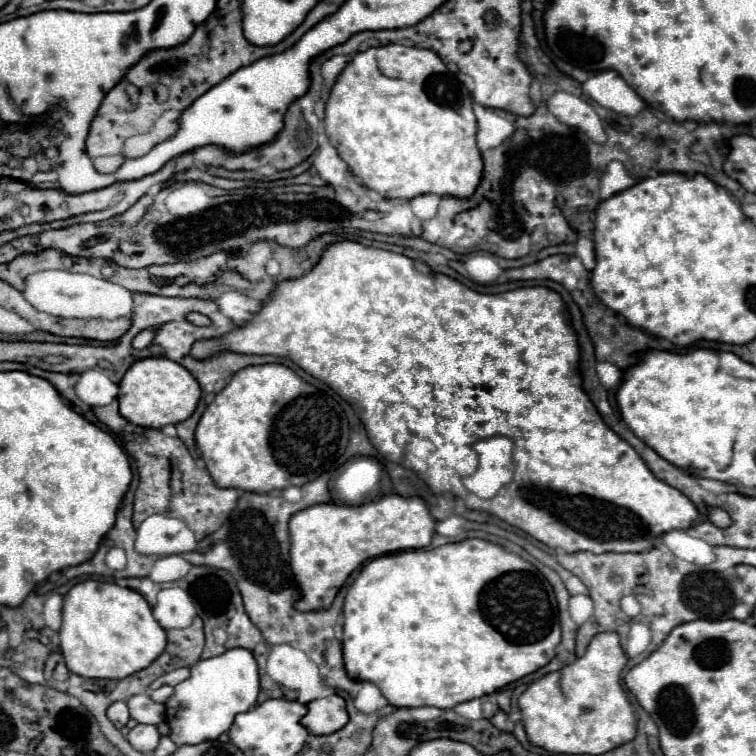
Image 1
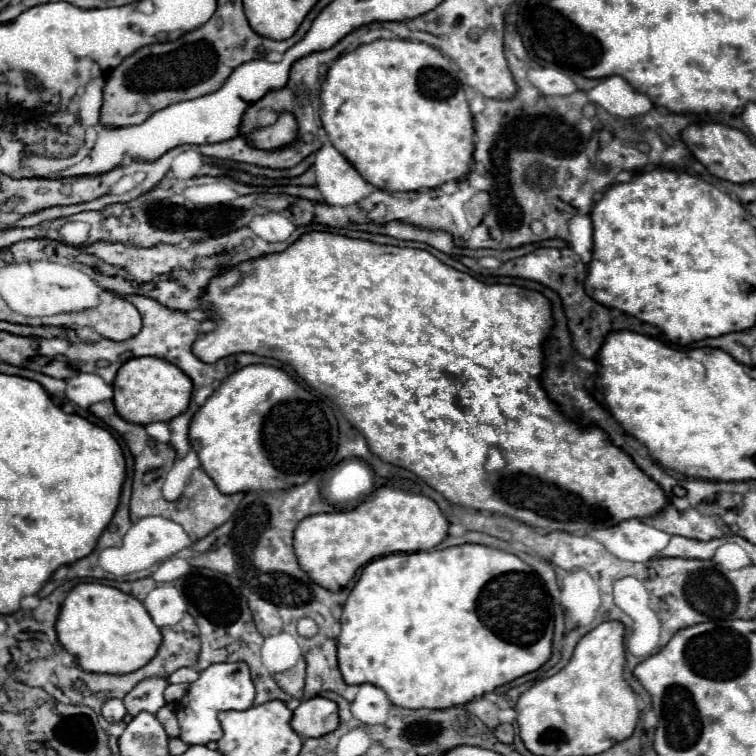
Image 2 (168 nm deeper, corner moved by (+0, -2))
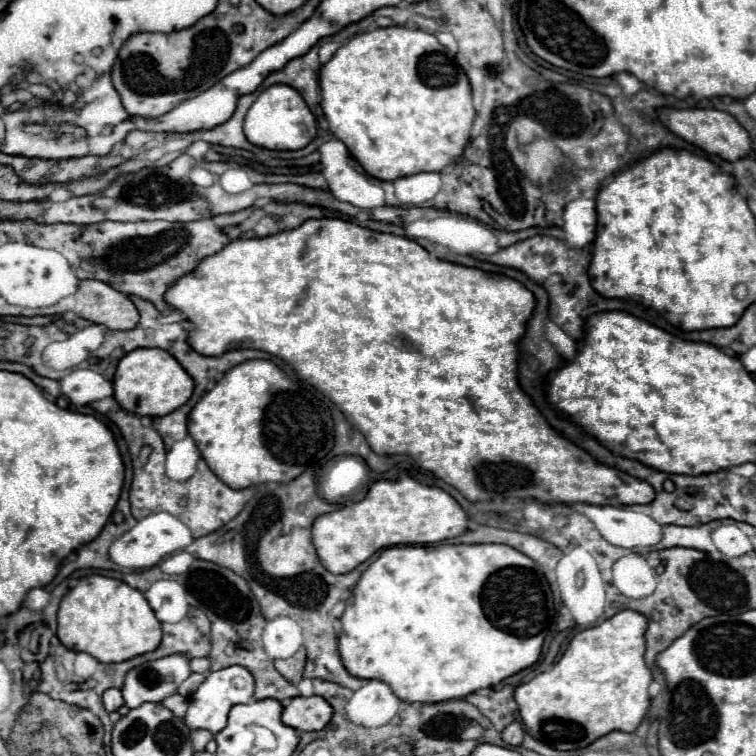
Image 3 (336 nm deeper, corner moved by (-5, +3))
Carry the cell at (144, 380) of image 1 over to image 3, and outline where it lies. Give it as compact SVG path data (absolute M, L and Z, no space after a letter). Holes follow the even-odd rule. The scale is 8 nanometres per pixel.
M133 350L125 354L119 360L113 384L113 396L123 410L153 418L171 414L179 406L183 406L191 398L195 386L193 378L189 378L189 374L185 374L185 370L181 370L181 366L177 366L177 362L173 362L169 354L165 354L165 350Z

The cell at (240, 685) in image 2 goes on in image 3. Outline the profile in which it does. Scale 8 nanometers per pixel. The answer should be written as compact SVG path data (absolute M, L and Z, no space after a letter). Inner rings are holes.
M227 666L225 670L209 672L209 676L203 680L203 684L189 698L189 710L187 710L187 716L185 716L185 724L191 730L203 728L203 730L209 730L215 736L215 734L219 734L227 726L229 710L235 704L249 702L253 698L253 690L255 690L253 676L243 666Z

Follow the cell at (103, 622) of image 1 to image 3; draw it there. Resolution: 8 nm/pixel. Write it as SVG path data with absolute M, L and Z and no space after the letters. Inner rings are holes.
M91 574L81 578L61 600L57 636L61 644L71 650L87 652L103 664L115 664L153 652L161 644L161 622L155 618L143 592L121 580Z

